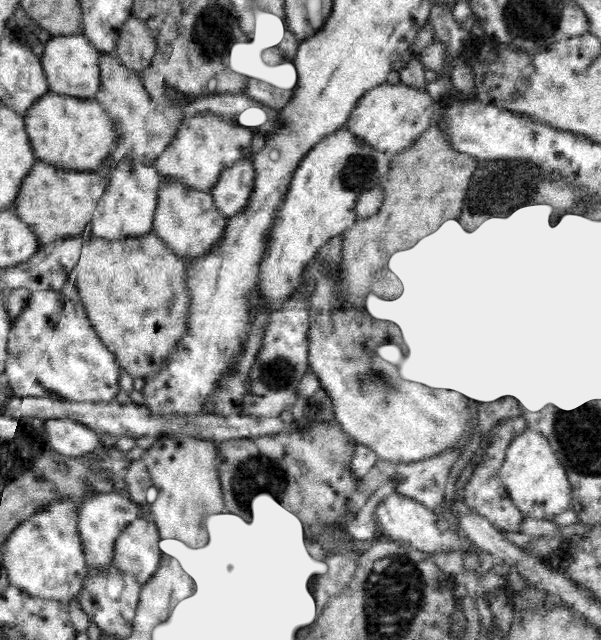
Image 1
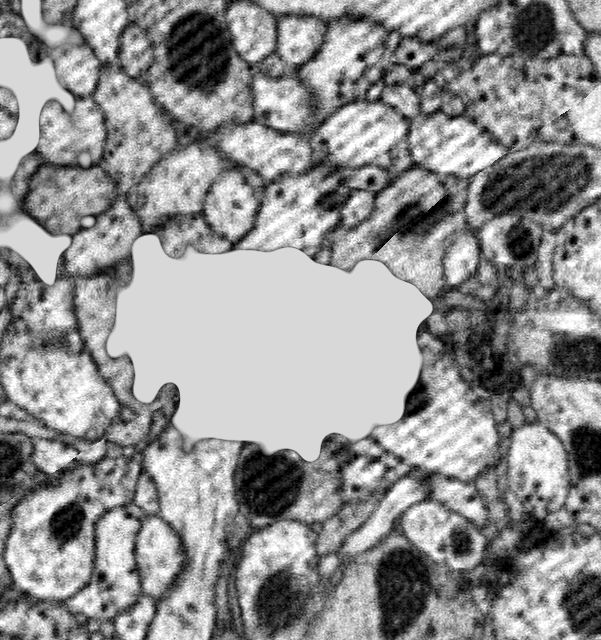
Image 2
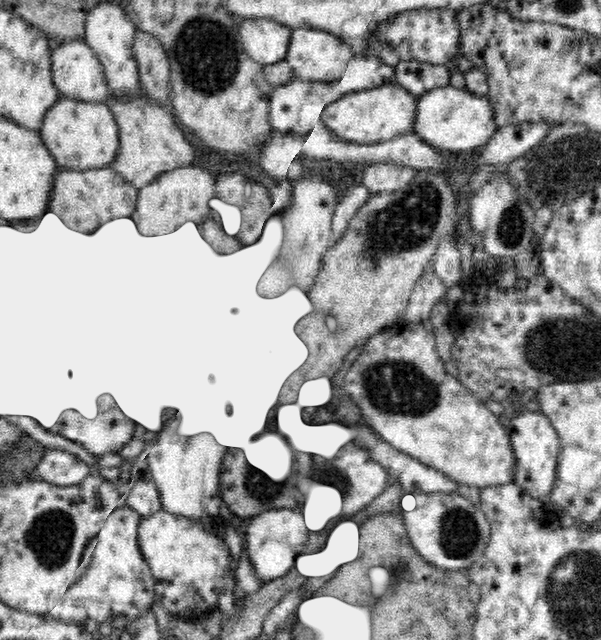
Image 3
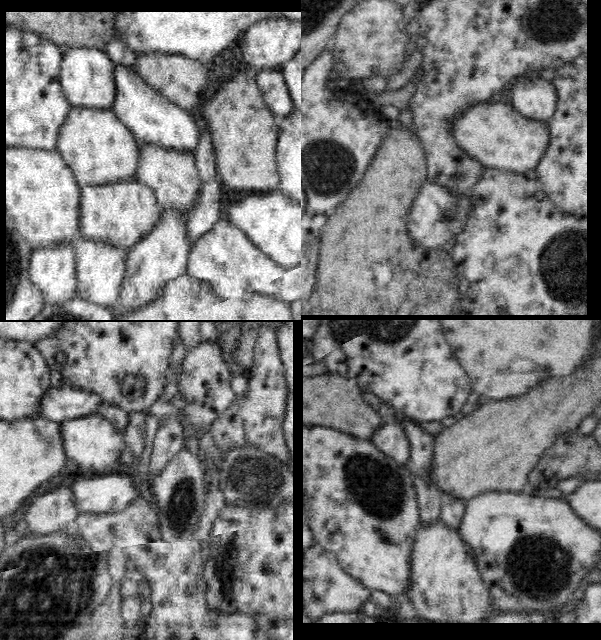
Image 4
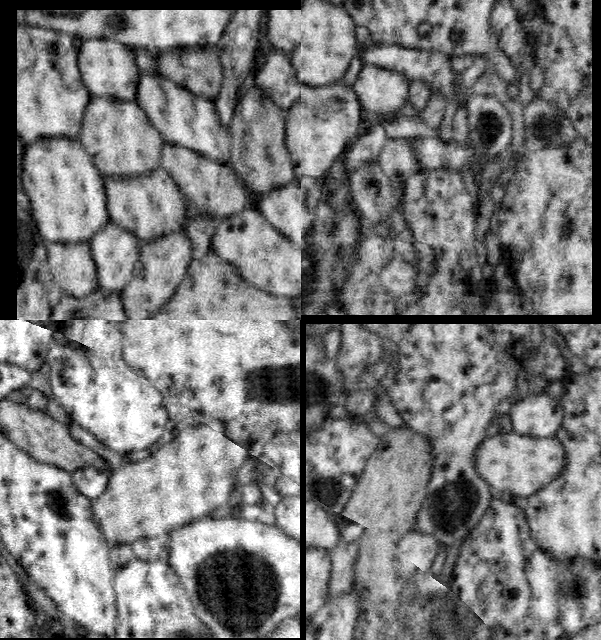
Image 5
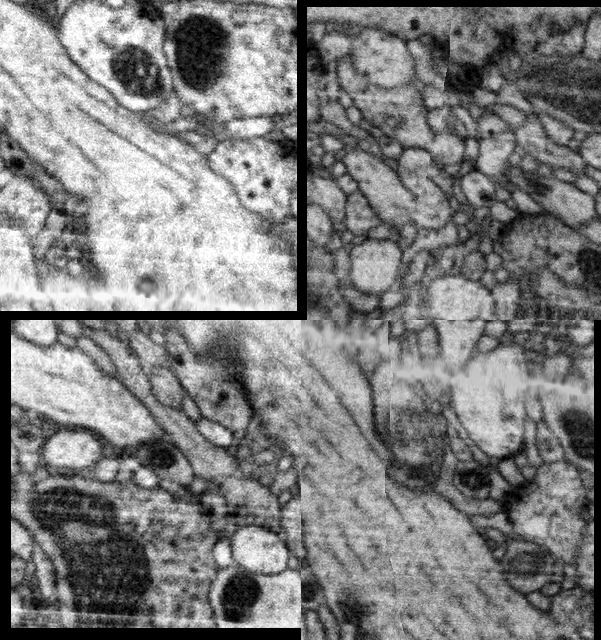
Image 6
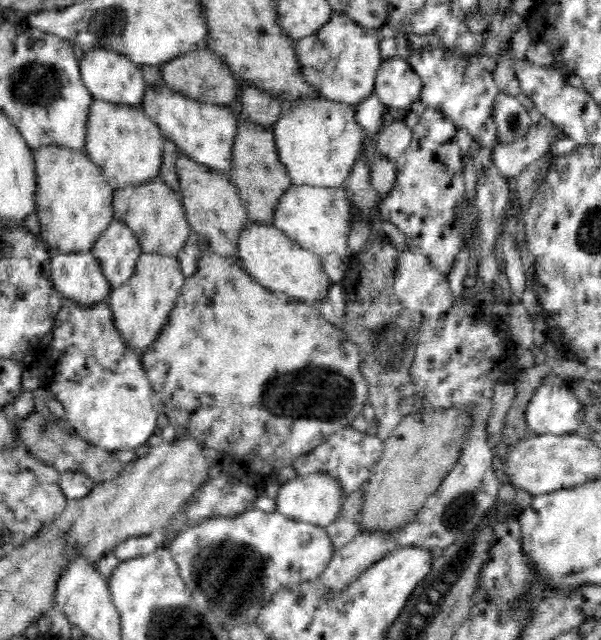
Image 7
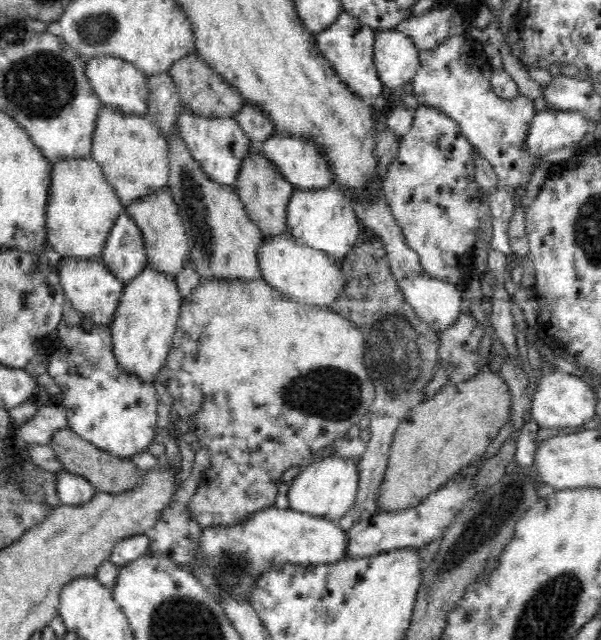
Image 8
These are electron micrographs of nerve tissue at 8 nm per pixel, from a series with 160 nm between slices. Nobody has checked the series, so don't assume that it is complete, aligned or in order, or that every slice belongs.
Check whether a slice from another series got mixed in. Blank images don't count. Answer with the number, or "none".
6

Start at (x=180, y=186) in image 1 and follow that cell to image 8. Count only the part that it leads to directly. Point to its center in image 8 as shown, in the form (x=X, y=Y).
(x=310, y=277)

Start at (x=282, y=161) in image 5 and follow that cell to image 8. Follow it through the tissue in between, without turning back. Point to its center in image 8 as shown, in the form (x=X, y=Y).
(x=266, y=194)

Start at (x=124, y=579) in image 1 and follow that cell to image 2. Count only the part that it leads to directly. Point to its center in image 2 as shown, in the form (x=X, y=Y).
(x=132, y=629)

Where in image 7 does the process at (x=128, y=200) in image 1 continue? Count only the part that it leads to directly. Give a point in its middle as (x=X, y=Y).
(x=118, y=249)

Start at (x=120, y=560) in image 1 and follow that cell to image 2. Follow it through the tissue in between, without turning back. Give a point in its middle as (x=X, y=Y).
(x=162, y=556)

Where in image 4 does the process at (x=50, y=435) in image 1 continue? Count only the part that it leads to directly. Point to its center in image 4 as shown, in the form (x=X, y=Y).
(x=391, y=440)

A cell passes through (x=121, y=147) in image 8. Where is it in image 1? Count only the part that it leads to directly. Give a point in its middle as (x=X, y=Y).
(x=73, y=134)

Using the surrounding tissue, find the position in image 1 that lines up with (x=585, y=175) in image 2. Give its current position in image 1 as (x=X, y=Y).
(x=576, y=171)

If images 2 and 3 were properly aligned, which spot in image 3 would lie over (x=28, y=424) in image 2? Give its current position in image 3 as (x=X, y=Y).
(x=34, y=429)

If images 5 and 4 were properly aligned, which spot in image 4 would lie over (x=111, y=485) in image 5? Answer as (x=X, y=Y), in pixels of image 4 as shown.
(x=416, y=457)

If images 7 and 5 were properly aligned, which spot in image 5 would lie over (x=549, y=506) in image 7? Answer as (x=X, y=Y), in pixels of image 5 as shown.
(x=542, y=502)

